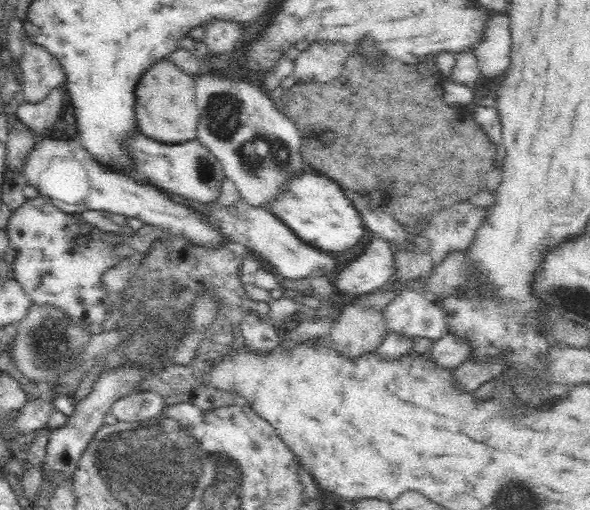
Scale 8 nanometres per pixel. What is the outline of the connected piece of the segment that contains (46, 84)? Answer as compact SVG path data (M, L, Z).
M24 41L24 54L19 58L23 79L24 98L31 103L44 100L50 90L67 80L62 63L44 47Z

